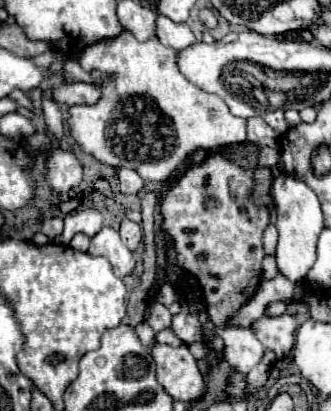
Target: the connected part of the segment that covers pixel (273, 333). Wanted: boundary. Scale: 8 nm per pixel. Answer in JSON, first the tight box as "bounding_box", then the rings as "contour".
{"bounding_box":[253,313,297,359],"contour":[[[285,313],[278,317],[263,316],[253,323],[253,331],[265,349],[271,349],[277,359],[291,353],[297,323],[293,316]]]}

